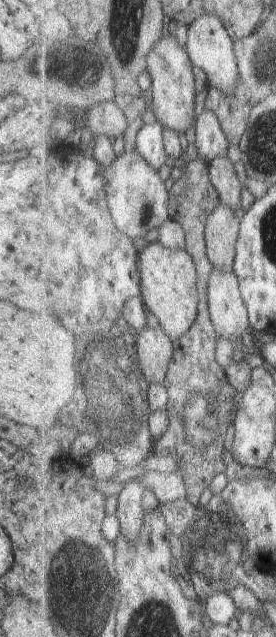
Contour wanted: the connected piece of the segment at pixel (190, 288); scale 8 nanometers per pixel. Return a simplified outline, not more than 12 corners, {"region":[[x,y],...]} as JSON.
{"region":[[156,241],[141,255],[149,310],[176,341],[200,317],[200,268]]}

